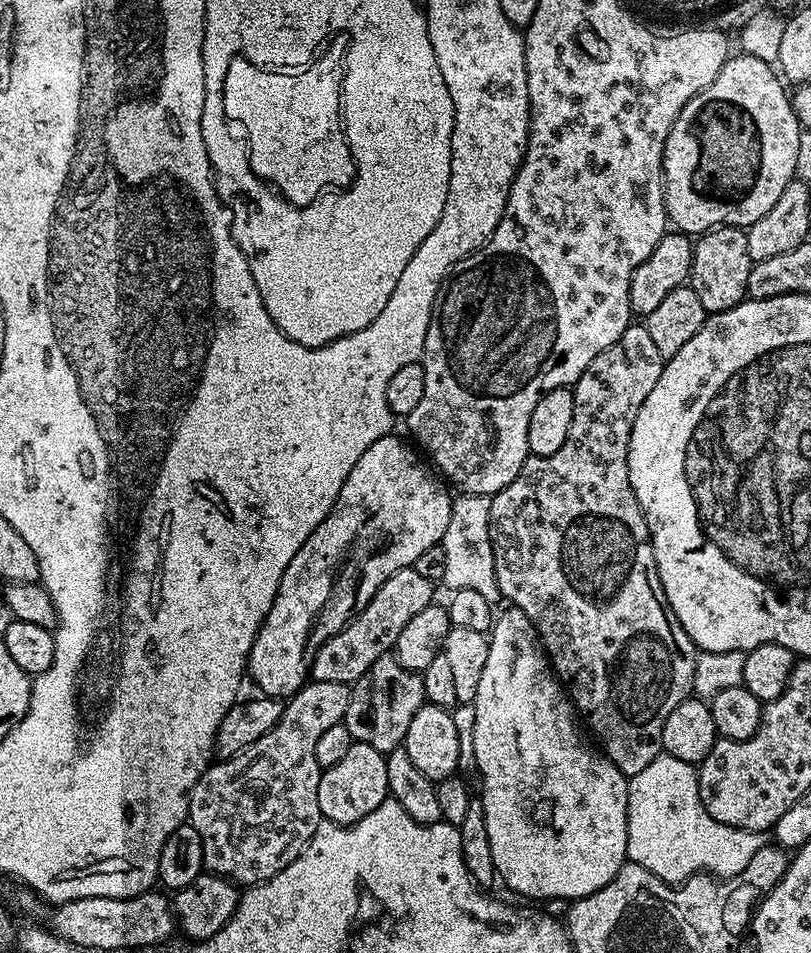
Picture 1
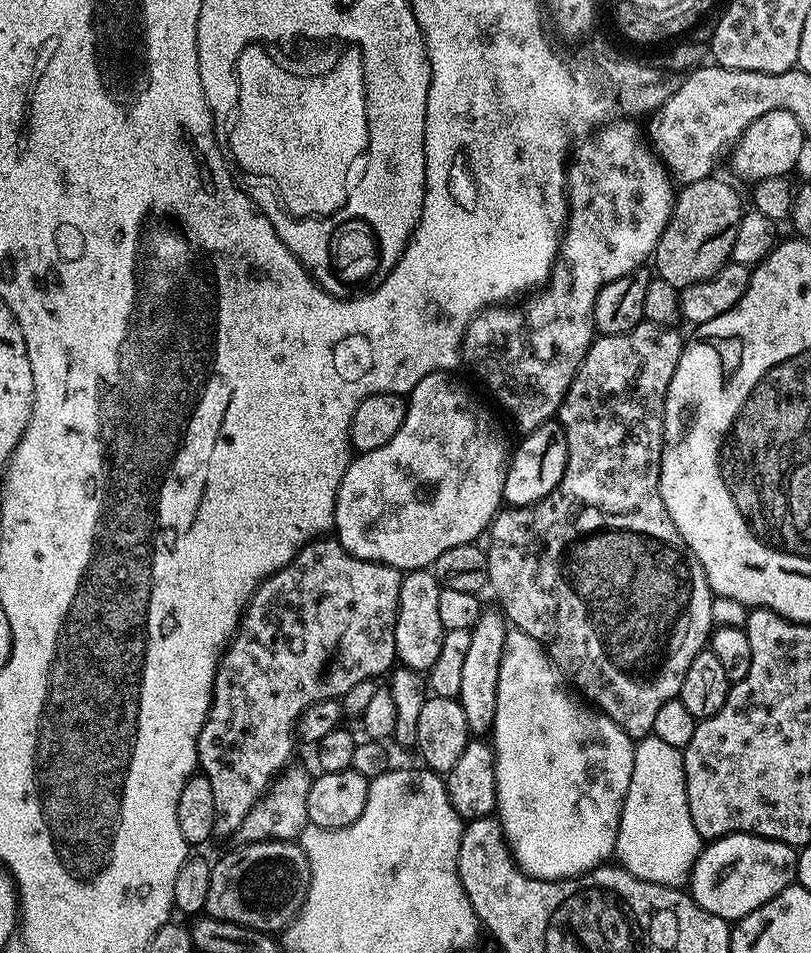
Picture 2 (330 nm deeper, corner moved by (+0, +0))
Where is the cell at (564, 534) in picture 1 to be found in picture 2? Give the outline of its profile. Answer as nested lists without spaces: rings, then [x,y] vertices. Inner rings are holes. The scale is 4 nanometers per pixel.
[[[641,322],[634,330],[630,330],[626,334],[614,334],[613,336],[600,336],[599,338],[593,339],[592,345],[589,346],[588,352],[584,355],[584,361],[578,366],[578,370],[574,374],[574,378],[570,382],[570,386],[566,390],[564,395],[564,401],[560,403],[560,410],[558,413],[558,423],[564,428],[564,433],[566,434],[566,446],[568,447],[568,457],[566,458],[566,470],[562,474],[562,478],[558,482],[558,486],[550,494],[546,494],[540,500],[536,501],[535,504],[526,504],[523,506],[508,506],[503,509],[497,515],[496,519],[492,521],[490,525],[490,531],[492,533],[492,541],[490,542],[490,548],[487,550],[488,557],[488,581],[490,588],[496,591],[496,596],[500,599],[500,604],[504,607],[502,609],[503,615],[507,617],[509,621],[513,620],[515,627],[522,632],[529,632],[529,634],[534,637],[539,644],[543,644],[548,655],[552,657],[552,662],[555,667],[559,668],[561,673],[569,681],[572,680],[581,688],[584,693],[582,693],[583,699],[585,701],[591,702],[599,711],[603,712],[604,715],[608,716],[614,721],[618,727],[625,732],[627,736],[632,737],[633,741],[638,741],[644,739],[646,736],[652,735],[652,727],[654,726],[654,718],[658,714],[658,709],[661,708],[662,702],[667,700],[675,700],[679,697],[680,687],[682,682],[686,678],[686,670],[690,670],[690,662],[694,662],[694,658],[702,651],[705,651],[706,645],[709,643],[710,637],[714,631],[714,626],[702,626],[702,622],[706,620],[706,614],[704,618],[698,618],[698,626],[692,626],[688,628],[688,632],[684,632],[682,638],[678,638],[678,648],[674,648],[676,652],[672,652],[670,656],[662,656],[662,640],[654,640],[654,628],[682,628],[682,622],[684,618],[688,616],[688,604],[690,604],[690,592],[692,592],[692,584],[694,584],[694,578],[692,574],[686,574],[686,572],[680,572],[678,568],[678,562],[682,562],[686,559],[686,549],[684,547],[684,540],[678,534],[678,526],[674,526],[674,522],[670,518],[670,514],[666,510],[666,506],[662,502],[660,497],[660,470],[659,467],[654,463],[654,453],[658,448],[658,441],[662,436],[662,421],[664,418],[664,396],[668,393],[668,387],[670,382],[674,378],[674,370],[678,366],[680,361],[680,351],[684,349],[685,341],[680,340],[680,336],[676,333],[676,330],[672,328],[662,328],[659,324],[649,324],[647,322]]]

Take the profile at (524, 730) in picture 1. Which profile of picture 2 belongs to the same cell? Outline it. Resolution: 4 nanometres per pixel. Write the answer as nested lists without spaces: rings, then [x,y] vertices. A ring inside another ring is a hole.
[[[508,630],[505,634],[504,649],[501,654],[501,664],[498,670],[498,710],[496,724],[490,733],[494,741],[494,755],[496,758],[496,807],[500,826],[504,830],[504,839],[520,866],[521,872],[533,876],[536,880],[566,880],[570,876],[582,876],[585,872],[601,867],[604,860],[616,850],[616,839],[620,829],[620,815],[624,809],[624,795],[628,793],[630,778],[634,770],[634,741],[627,736],[612,719],[604,715],[595,707],[589,706],[583,699],[571,696],[564,689],[565,677],[559,668],[555,667],[552,657],[548,655],[543,644],[539,644],[529,632]]]

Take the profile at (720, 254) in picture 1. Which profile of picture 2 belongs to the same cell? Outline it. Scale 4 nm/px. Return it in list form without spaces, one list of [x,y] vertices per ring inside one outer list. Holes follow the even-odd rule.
[[[710,175],[705,180],[695,180],[675,193],[666,230],[662,230],[662,238],[658,238],[655,275],[678,290],[711,280],[732,260],[732,247],[742,215],[740,196],[726,181],[716,179]]]

